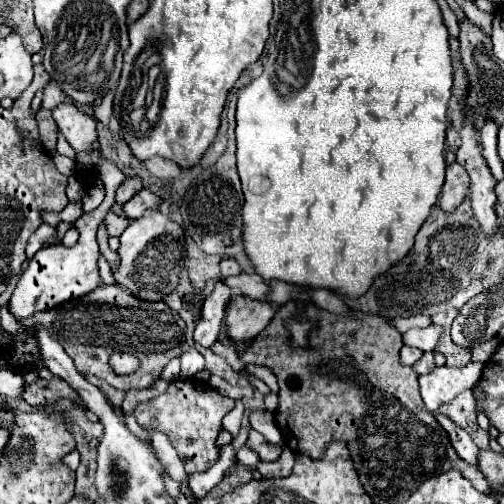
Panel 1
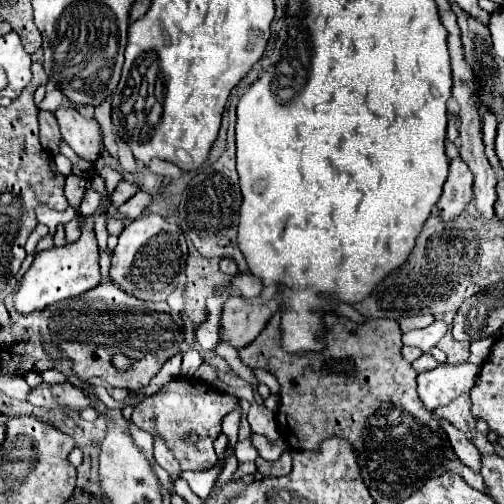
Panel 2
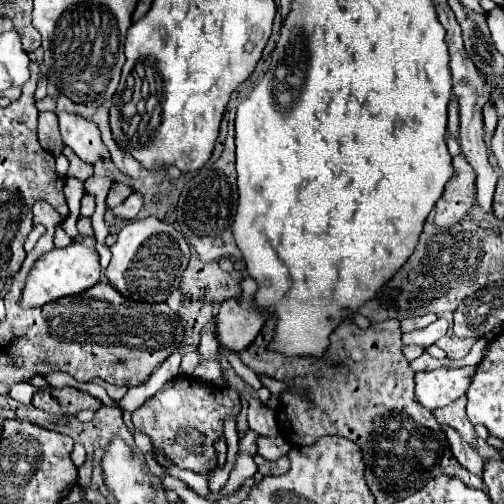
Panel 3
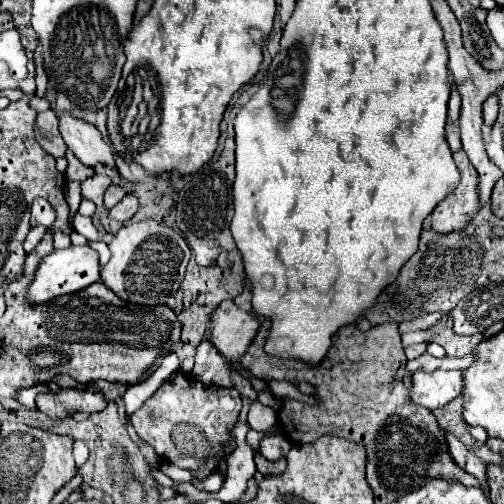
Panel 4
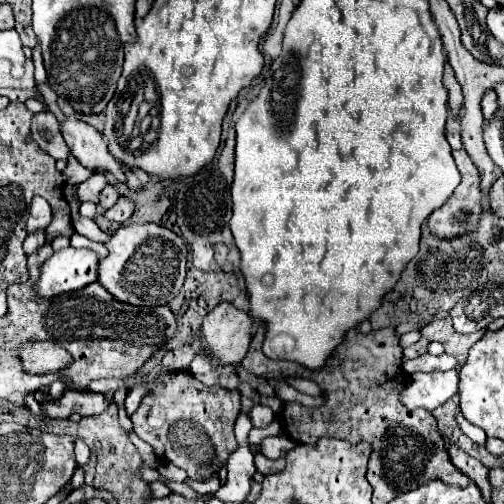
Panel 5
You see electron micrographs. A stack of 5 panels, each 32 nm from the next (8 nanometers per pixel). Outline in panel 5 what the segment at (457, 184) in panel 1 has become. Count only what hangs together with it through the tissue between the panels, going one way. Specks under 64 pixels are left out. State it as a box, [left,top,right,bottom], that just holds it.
[428,150,484,238]

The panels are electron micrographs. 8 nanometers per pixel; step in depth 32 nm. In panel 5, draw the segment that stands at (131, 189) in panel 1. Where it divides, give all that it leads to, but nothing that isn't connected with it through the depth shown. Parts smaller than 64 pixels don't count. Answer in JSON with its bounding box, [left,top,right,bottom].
[100,186,120,210]

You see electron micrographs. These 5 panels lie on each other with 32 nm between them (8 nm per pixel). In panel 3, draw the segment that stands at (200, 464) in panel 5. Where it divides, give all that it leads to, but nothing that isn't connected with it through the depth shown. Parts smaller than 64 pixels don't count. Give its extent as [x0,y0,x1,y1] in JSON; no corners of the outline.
[132,376,240,474]

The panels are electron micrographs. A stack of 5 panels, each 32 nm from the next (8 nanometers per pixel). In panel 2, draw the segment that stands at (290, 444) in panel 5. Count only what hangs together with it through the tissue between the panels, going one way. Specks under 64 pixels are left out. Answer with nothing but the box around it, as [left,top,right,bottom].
[250,432,288,460]

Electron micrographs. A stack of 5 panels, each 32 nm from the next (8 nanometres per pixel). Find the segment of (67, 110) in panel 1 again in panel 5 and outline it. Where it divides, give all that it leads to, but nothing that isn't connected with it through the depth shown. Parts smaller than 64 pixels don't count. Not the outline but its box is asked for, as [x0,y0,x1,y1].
[60,118,126,182]

